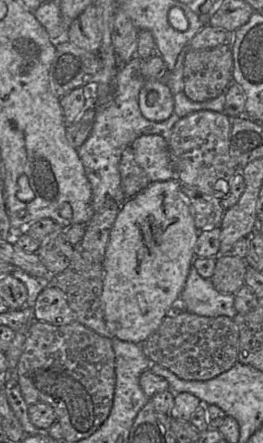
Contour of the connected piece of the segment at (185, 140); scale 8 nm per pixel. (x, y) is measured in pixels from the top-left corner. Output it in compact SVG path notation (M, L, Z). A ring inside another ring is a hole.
M212 110L192 112L174 124L169 140L169 152L181 185L218 199L230 190L229 180L238 173L238 164L229 153L232 118Z

